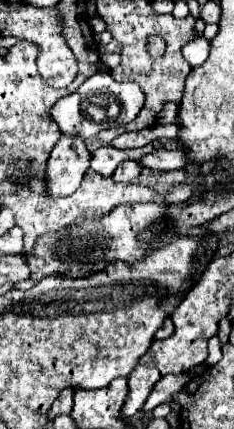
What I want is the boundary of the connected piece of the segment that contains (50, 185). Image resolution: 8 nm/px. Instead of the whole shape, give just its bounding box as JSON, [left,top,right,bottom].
[46,135,90,197]

